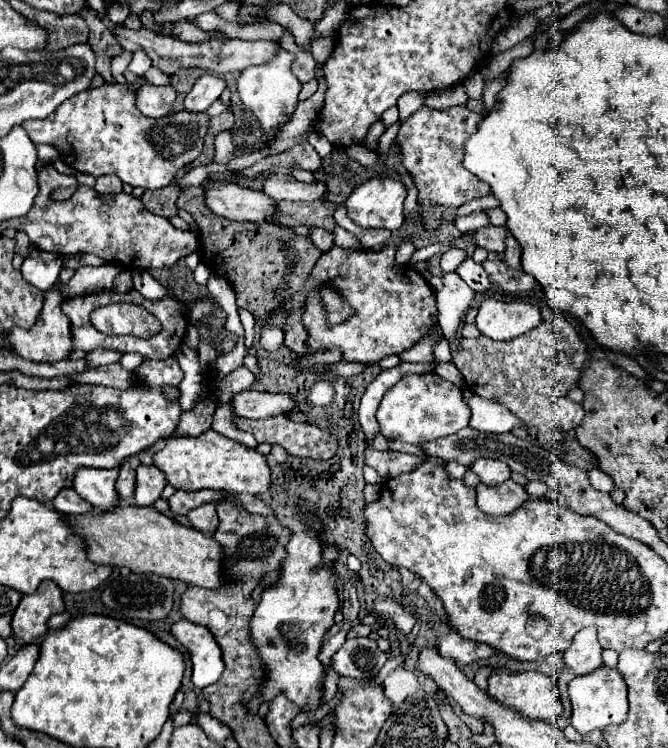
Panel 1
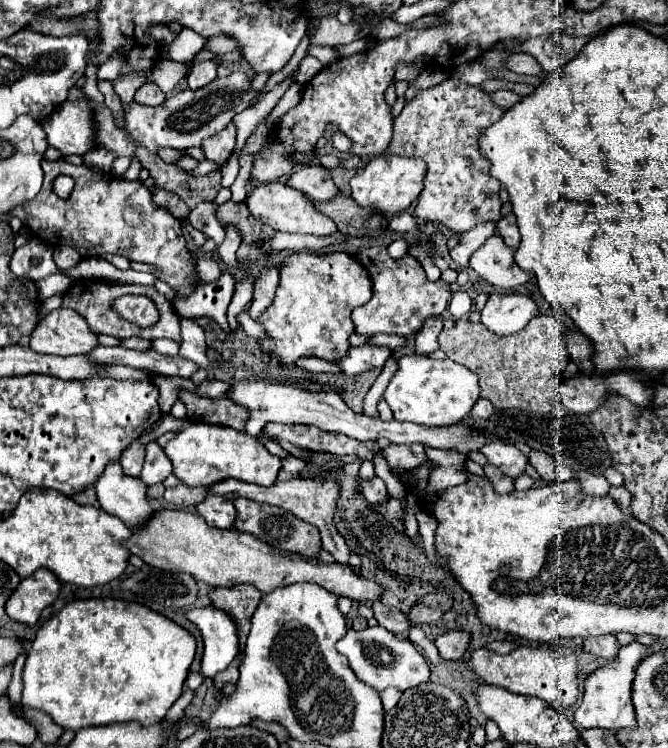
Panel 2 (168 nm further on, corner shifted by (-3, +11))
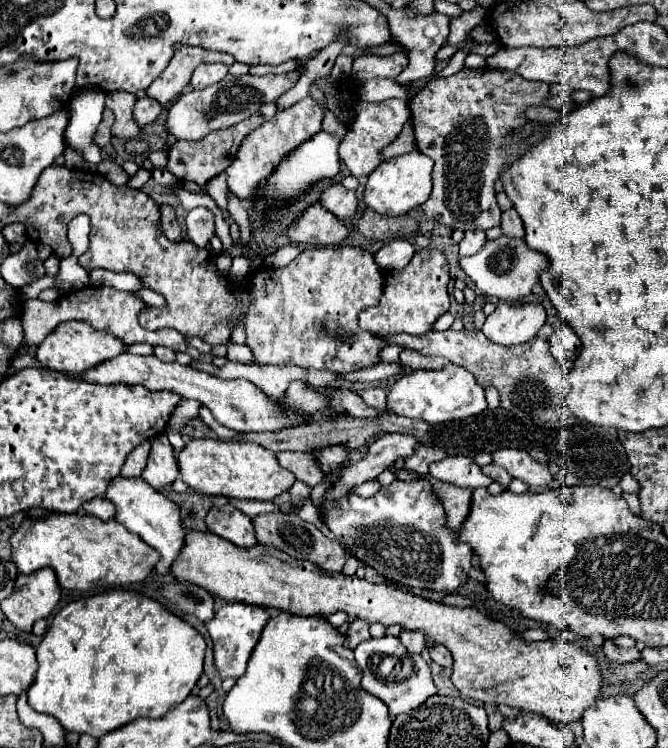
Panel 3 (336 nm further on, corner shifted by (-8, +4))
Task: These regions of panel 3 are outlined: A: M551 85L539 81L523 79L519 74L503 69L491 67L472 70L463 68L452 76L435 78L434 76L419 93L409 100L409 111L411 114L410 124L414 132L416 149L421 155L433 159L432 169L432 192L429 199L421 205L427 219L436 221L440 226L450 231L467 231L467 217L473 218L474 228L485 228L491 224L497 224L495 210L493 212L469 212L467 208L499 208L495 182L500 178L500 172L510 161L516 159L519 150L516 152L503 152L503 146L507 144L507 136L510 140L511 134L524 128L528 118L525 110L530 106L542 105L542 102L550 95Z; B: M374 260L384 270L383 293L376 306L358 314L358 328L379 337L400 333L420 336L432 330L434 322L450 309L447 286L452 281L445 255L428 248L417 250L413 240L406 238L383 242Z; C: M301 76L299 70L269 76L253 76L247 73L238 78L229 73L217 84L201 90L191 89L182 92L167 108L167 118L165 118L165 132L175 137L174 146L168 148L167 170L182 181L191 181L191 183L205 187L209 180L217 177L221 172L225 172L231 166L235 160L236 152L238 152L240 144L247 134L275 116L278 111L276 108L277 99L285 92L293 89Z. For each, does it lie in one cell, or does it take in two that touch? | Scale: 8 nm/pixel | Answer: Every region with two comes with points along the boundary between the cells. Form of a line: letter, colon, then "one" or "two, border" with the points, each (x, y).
A: one
B: two, border (417, 250), (403, 267), (386, 269), (384, 271)
C: two, border (275, 103), (265, 103), (257, 111), (237, 123), (211, 131), (198, 141), (175, 141)

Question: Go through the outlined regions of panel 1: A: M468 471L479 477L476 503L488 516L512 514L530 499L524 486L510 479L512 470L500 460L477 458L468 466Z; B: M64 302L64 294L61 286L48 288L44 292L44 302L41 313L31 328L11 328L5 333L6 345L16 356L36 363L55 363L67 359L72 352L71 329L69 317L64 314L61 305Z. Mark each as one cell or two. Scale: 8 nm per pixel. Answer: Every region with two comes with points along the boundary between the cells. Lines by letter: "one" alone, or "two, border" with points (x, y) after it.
A: two, border (509, 479), (507, 478), (502, 483), (494, 486), (480, 483)
B: one

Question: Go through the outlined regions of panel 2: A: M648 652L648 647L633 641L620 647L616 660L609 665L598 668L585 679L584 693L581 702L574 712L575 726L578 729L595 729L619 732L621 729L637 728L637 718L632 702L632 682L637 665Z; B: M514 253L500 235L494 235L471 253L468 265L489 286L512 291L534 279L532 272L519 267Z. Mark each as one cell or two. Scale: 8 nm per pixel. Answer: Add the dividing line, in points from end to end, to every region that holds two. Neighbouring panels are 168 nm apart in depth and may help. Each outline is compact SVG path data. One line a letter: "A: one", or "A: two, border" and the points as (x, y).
A: one
B: one

